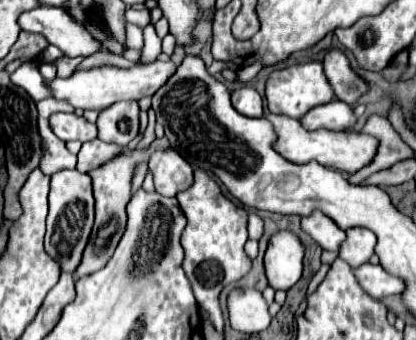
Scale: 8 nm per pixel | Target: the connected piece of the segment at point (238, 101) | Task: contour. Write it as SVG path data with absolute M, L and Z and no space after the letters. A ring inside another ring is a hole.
M245 85L241 89L235 89L231 93L231 103L245 117L261 117L263 115L263 99L249 85Z

